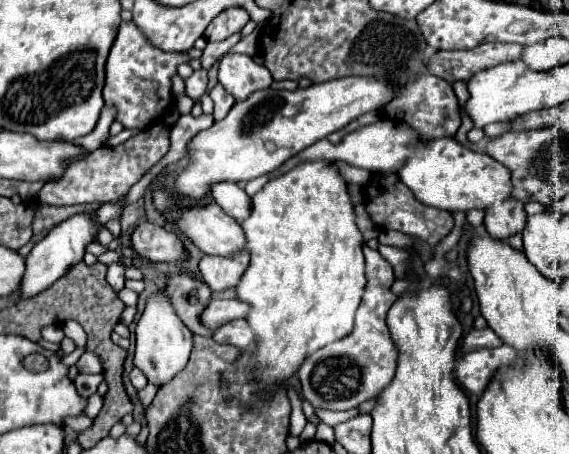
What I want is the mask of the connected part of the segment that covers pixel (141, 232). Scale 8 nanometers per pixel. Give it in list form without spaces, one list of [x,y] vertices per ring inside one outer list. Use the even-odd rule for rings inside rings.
[[[151,222],[137,226],[137,230],[133,232],[133,246],[143,258],[151,262],[177,264],[187,260],[187,250],[181,238]]]

